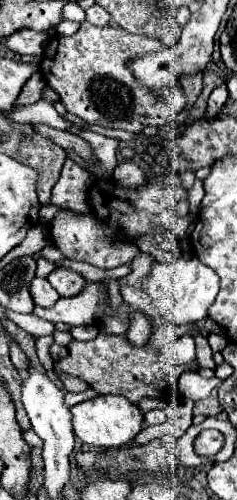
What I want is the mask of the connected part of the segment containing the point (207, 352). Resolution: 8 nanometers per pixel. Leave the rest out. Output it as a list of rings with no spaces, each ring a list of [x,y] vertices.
[[[197,334],[195,342],[197,342],[197,364],[199,364],[199,368],[211,368],[211,370],[215,370],[213,352],[211,352],[211,348],[207,344],[207,338],[201,336],[201,334]]]

